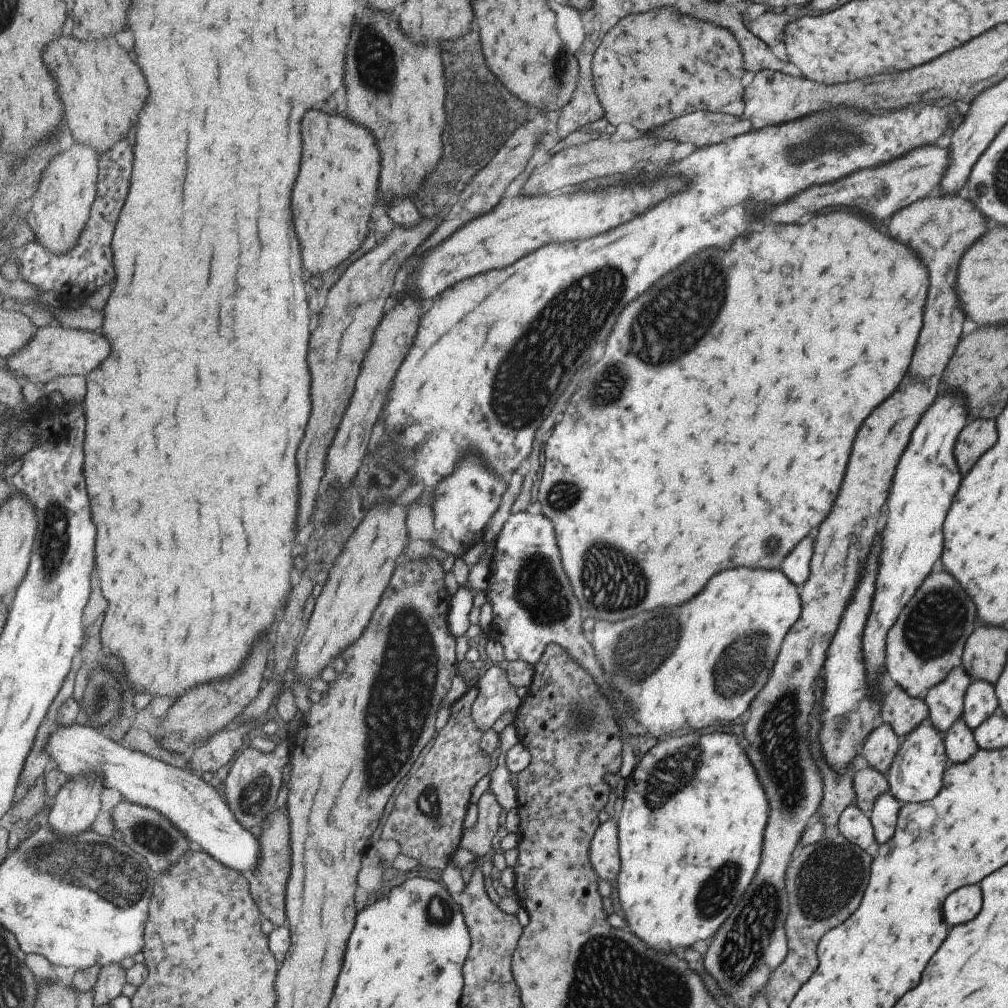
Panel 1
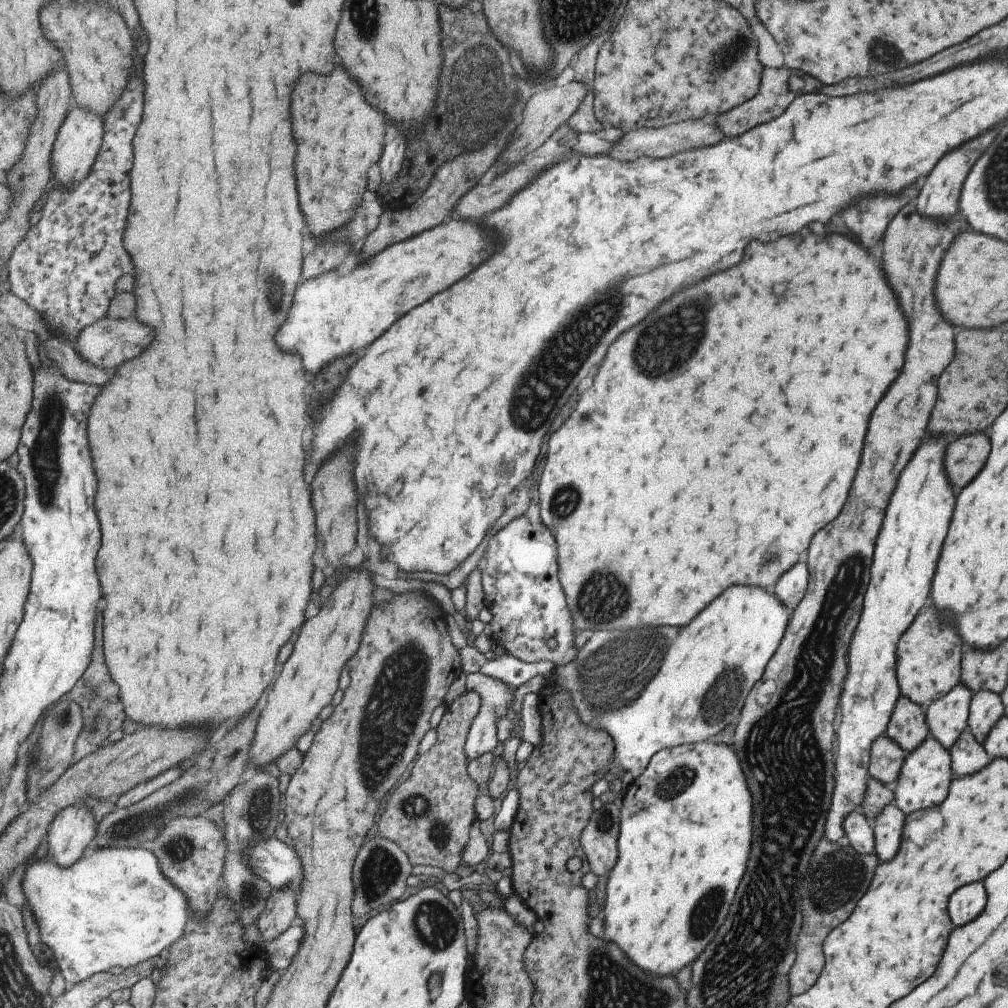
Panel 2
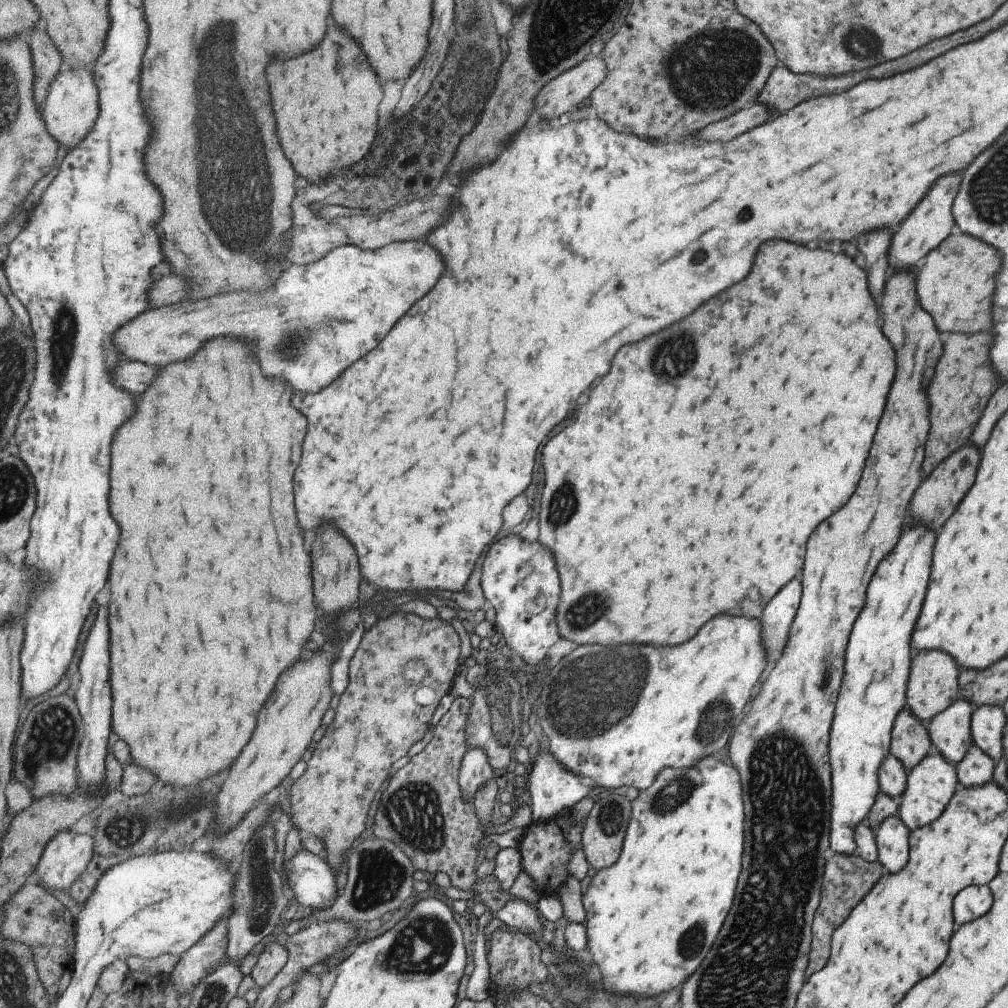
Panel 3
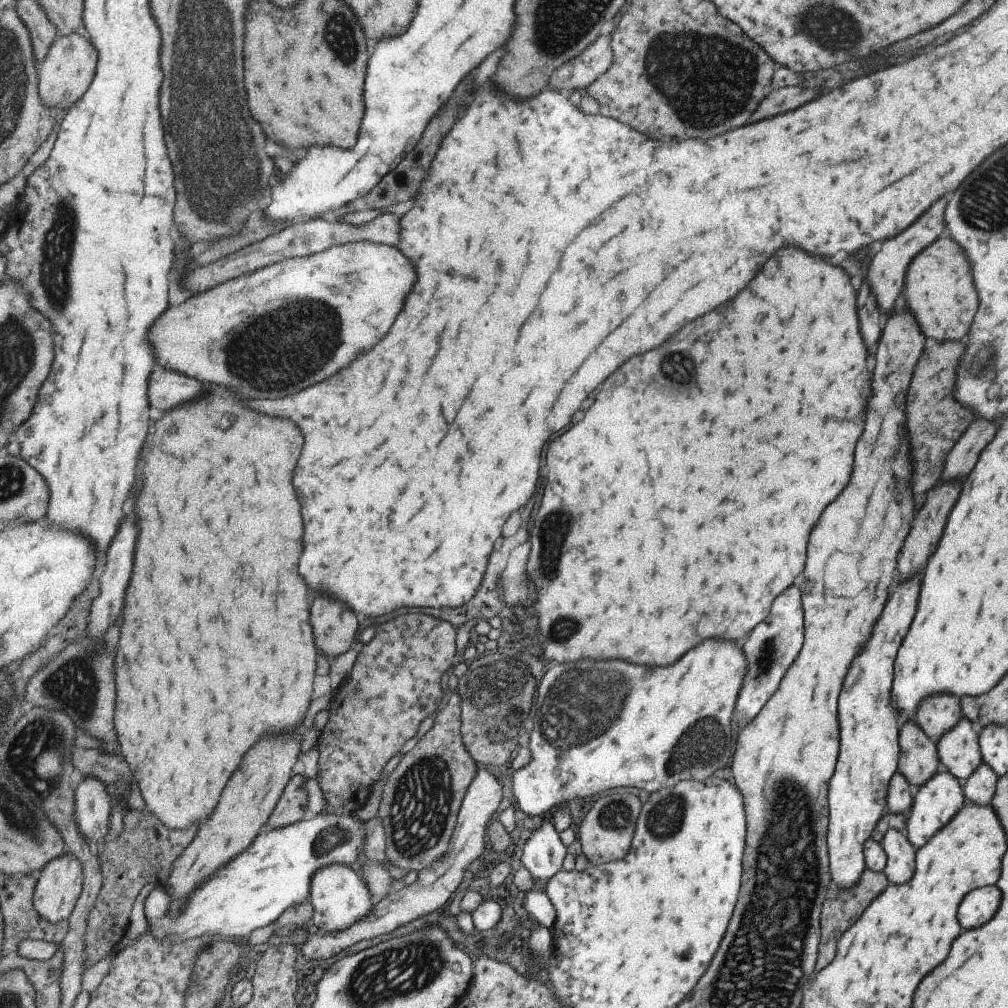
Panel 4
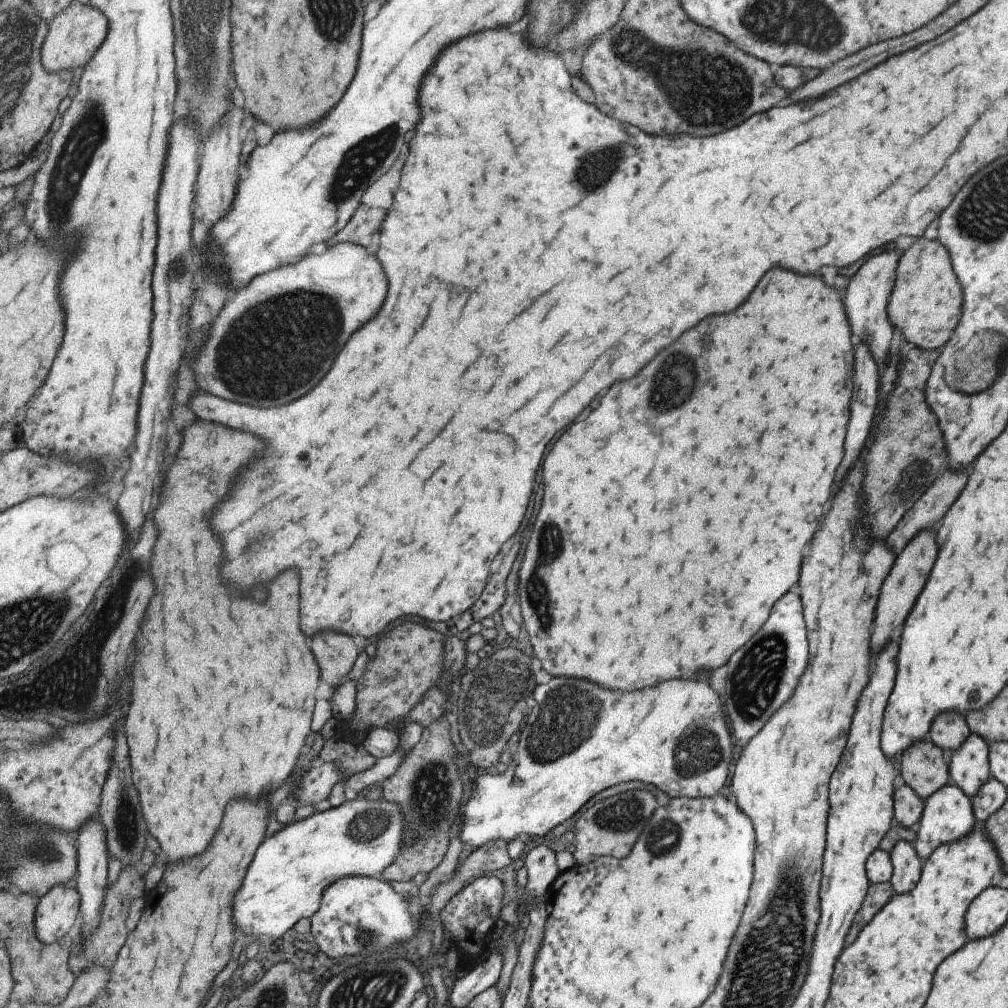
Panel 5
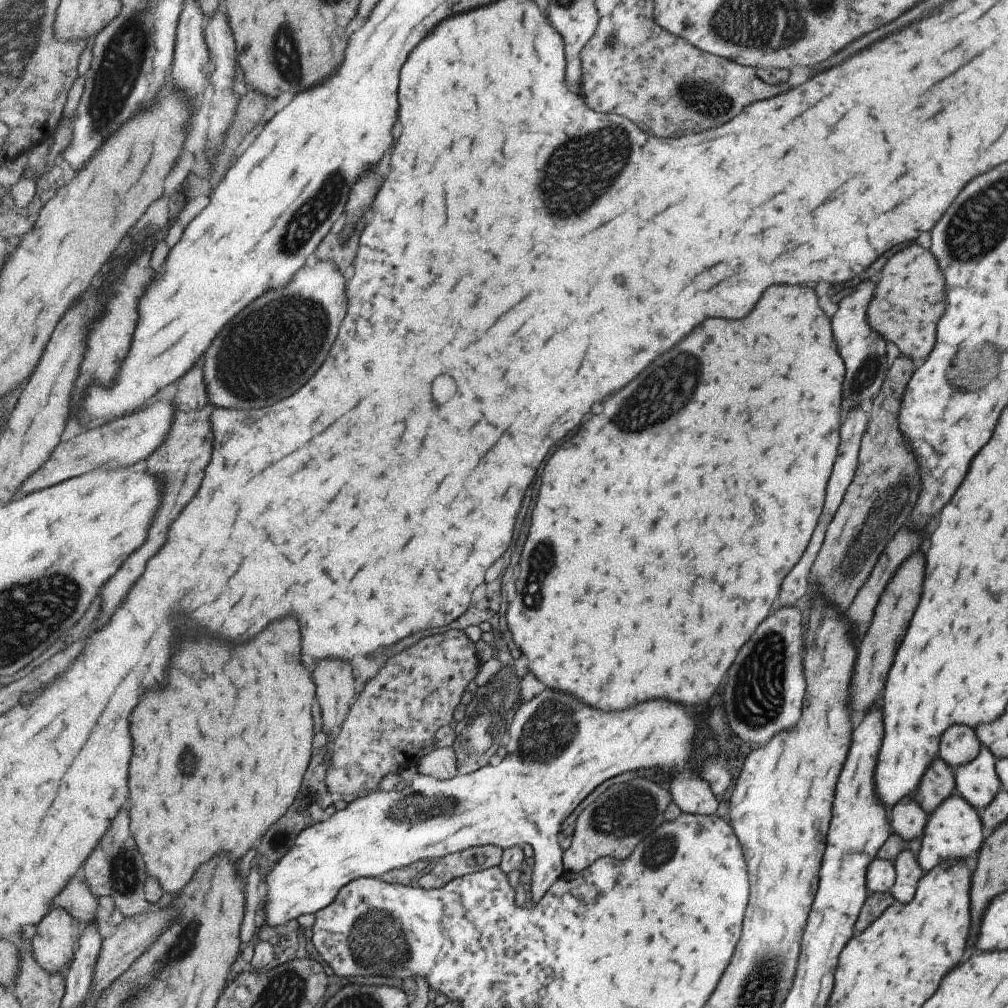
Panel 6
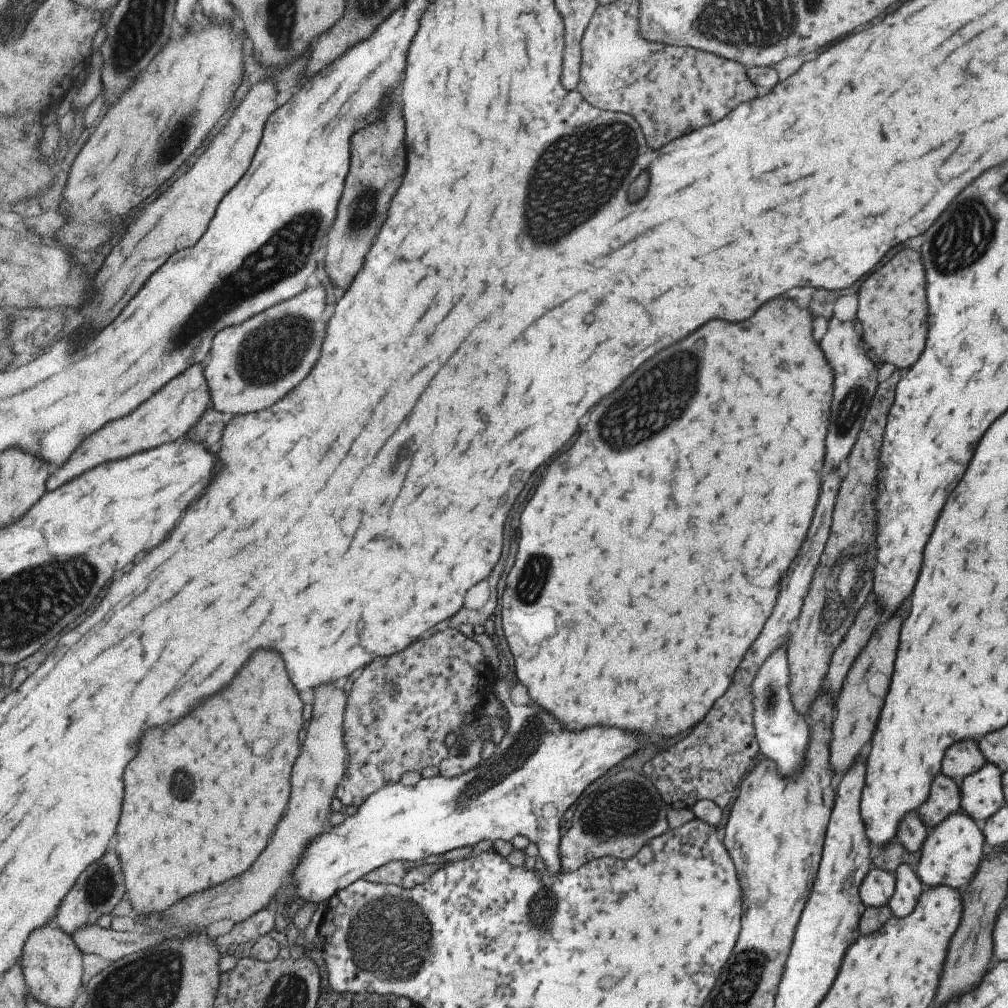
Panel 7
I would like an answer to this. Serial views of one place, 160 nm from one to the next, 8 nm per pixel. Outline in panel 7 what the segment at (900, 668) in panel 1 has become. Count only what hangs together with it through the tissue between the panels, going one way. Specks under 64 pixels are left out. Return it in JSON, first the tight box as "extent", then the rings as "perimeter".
{"extent":[941,740,986,782],"perimeter":[[[961,740],[957,744],[951,744],[951,748],[945,750],[945,756],[941,760],[941,772],[957,782],[964,776],[978,771],[986,760],[982,752],[971,740]]]}

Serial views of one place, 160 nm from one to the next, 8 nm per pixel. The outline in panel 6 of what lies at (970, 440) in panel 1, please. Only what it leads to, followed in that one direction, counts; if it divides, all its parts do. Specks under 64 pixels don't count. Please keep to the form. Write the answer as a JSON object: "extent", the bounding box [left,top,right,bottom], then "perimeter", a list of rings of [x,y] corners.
{"extent":[849,550,925,710],"perimeter":[[[919,550],[913,552],[907,560],[901,562],[901,566],[895,570],[891,580],[887,582],[883,594],[879,596],[879,602],[875,606],[869,630],[863,634],[861,644],[857,648],[855,670],[853,670],[851,688],[849,688],[849,702],[851,702],[853,710],[867,710],[883,688],[883,680],[885,680],[885,674],[889,672],[895,648],[905,634],[905,628],[913,616],[913,610],[915,610],[919,594],[921,594],[923,566],[925,566],[923,554]]]}

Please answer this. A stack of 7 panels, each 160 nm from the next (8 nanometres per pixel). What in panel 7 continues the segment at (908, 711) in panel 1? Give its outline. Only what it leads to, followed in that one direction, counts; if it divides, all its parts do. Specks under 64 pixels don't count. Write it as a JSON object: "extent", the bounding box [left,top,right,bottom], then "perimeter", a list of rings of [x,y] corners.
{"extent":[917,774,960,830],"perimeter":[[[937,774],[931,782],[927,800],[917,808],[922,823],[931,830],[946,816],[957,811],[960,811],[958,782],[943,774]]]}

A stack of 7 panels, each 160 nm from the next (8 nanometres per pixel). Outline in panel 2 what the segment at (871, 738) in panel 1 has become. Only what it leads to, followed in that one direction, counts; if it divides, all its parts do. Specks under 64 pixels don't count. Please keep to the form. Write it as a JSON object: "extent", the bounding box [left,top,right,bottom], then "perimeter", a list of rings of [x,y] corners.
{"extent":[867,734,906,786],"perimeter":[[[883,734],[869,745],[868,755],[867,776],[891,786],[898,777],[906,752]]]}

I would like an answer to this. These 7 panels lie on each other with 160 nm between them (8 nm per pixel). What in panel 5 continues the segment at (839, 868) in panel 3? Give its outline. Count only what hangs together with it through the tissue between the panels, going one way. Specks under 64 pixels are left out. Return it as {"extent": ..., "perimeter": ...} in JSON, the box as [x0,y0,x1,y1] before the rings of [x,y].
{"extent":[845,882,893,946],"perimeter":[[[885,882],[885,884],[870,883],[867,894],[863,902],[861,902],[861,908],[859,908],[859,912],[857,912],[857,916],[855,916],[849,932],[847,932],[847,936],[845,936],[845,946],[849,946],[849,944],[855,940],[857,932],[859,932],[859,930],[871,920],[871,916],[889,900],[891,894],[893,894],[893,890],[891,890],[889,882]]]}

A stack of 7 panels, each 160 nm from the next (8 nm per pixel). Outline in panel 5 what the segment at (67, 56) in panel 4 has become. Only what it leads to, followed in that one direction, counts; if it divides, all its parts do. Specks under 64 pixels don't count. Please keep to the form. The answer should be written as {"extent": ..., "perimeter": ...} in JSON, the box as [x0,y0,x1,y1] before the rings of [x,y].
{"extent":[44,2,109,75],"perimeter":[[[74,2],[57,15],[48,28],[44,40],[44,69],[50,74],[73,71],[78,75],[93,60],[106,39],[109,28],[107,15],[95,7]]]}

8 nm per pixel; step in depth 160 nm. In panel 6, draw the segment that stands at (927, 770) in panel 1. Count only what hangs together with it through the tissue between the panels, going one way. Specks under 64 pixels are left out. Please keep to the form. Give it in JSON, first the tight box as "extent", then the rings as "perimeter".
{"extent":[916,794,986,872],"perimeter":[[[955,794],[944,798],[928,815],[916,858],[923,872],[932,870],[942,860],[973,860],[973,856],[981,846],[986,831],[980,821],[980,815],[965,799]]]}

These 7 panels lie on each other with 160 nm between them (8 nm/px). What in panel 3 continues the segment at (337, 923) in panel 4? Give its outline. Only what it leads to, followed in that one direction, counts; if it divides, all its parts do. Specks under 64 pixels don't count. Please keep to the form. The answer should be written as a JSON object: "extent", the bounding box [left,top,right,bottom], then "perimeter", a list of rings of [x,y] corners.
{"extent":[283,846,337,909],"perimeter":[[[313,846],[299,851],[286,862],[283,871],[299,904],[328,909],[336,903],[333,894],[337,878],[327,860],[315,853]]]}

